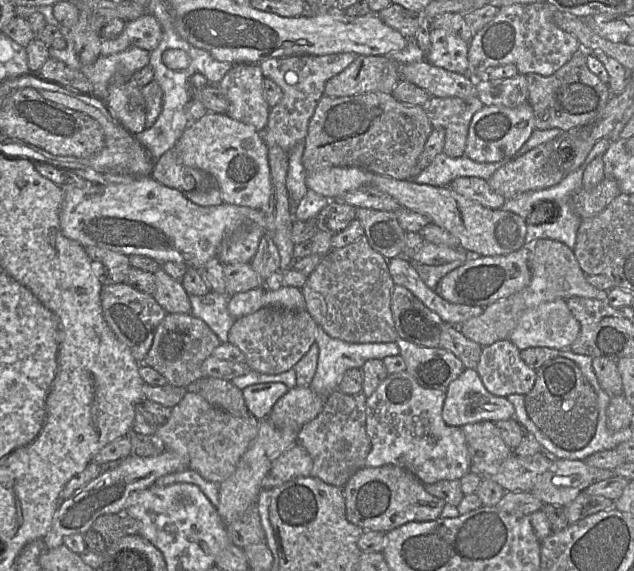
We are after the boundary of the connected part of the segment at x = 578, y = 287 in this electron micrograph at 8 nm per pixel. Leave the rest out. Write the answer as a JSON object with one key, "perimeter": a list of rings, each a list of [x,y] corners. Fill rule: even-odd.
{"perimeter":[[[539,239],[531,245],[530,271],[530,283],[525,288],[484,307],[482,314],[459,325],[459,331],[469,340],[481,347],[486,347],[497,341],[508,339],[523,312],[542,303],[557,299],[567,300],[575,296],[606,302],[608,292],[587,282],[586,275],[580,268],[573,250],[559,241]]]}

